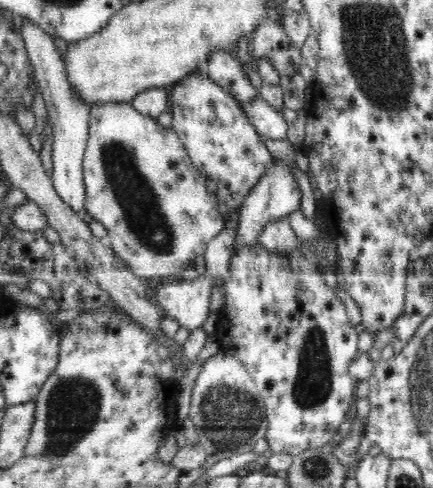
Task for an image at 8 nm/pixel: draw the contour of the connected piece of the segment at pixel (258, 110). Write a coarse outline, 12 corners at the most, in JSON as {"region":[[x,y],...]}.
{"region":[[262,97],[240,106],[262,140],[286,139],[291,125]]}

